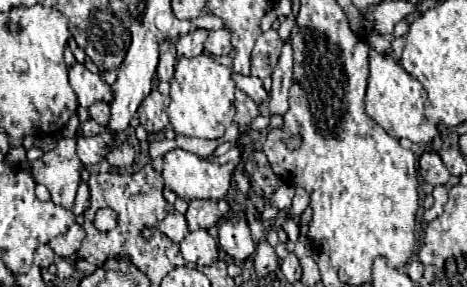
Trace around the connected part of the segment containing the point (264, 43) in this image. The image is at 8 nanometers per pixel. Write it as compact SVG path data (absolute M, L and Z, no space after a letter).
M268 30L264 32L252 50L252 76L258 76L260 80L268 78L278 62L282 50L282 38L278 36L276 30Z

